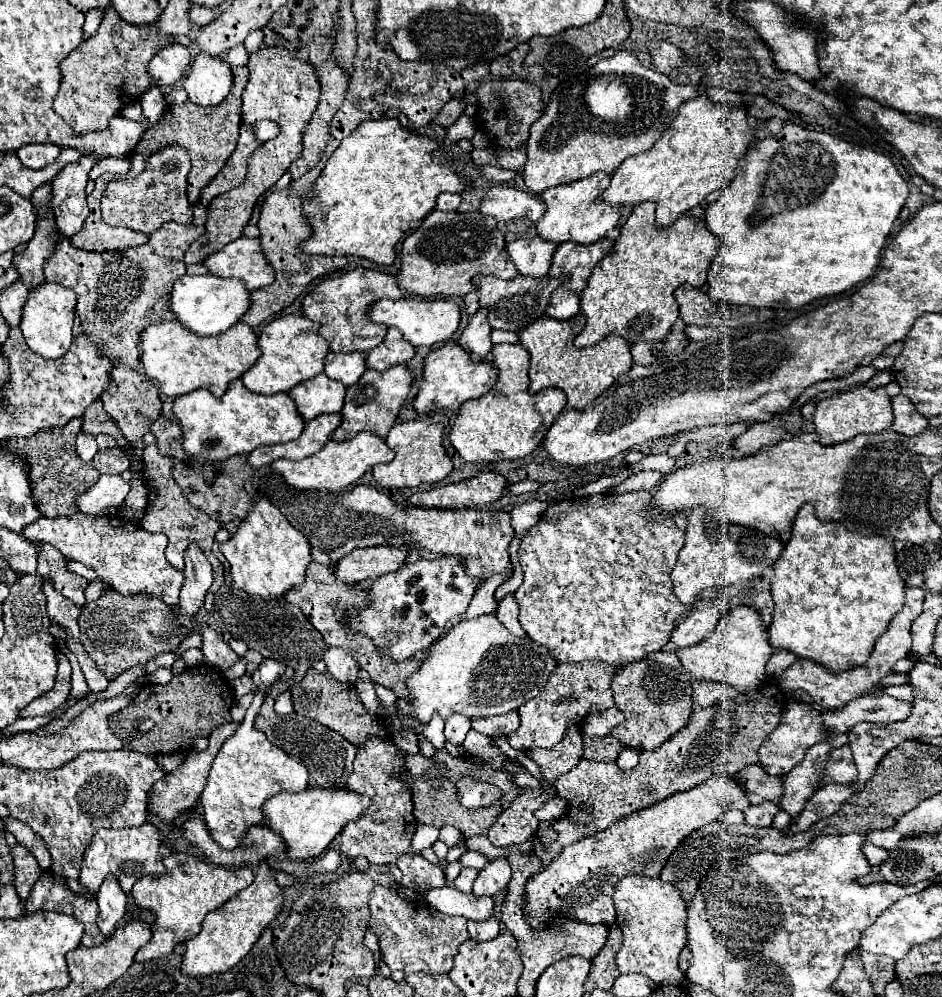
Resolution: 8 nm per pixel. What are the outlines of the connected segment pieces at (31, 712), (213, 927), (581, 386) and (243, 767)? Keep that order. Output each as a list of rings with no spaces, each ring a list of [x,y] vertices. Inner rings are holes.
[[[58,649],[56,653],[56,659],[58,659],[58,673],[56,673],[56,681],[54,681],[54,687],[36,697],[30,705],[26,705],[22,711],[20,711],[20,717],[38,717],[38,715],[46,715],[50,711],[54,711],[56,707],[60,707],[66,697],[70,695],[70,675],[72,675],[72,667],[70,667],[70,661],[66,659],[66,655]]]
[[[262,861],[254,883],[236,893],[220,909],[208,913],[202,923],[202,931],[186,941],[186,953],[182,963],[184,975],[208,977],[232,969],[252,949],[264,927],[268,927],[276,919],[276,915],[282,911],[282,905],[284,905],[284,891],[276,883],[274,871]]]
[[[548,315],[532,321],[520,331],[520,345],[532,355],[530,359],[530,393],[538,393],[544,387],[560,387],[572,409],[582,411],[588,403],[592,403],[604,389],[608,389],[622,373],[632,367],[630,345],[618,333],[608,333],[592,347],[576,349],[574,347],[574,333],[580,325],[580,315],[558,321]]]
[[[258,689],[244,721],[216,755],[208,783],[202,791],[200,805],[204,811],[206,827],[212,839],[226,851],[236,849],[250,827],[264,823],[262,805],[266,799],[280,791],[304,791],[308,787],[308,769],[272,745],[262,731],[254,729],[254,717],[263,701],[264,693]]]

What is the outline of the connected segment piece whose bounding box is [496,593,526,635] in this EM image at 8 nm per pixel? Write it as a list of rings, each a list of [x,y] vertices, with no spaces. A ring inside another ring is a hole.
[[[508,593],[500,603],[498,603],[498,609],[496,609],[496,615],[498,619],[514,633],[514,635],[526,635],[520,621],[518,621],[518,603],[516,599]]]

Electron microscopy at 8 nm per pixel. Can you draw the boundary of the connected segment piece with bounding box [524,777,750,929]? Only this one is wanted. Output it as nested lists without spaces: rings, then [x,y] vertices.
[[[712,777],[690,791],[674,793],[672,797],[652,807],[622,817],[612,827],[596,833],[594,837],[584,837],[584,841],[576,841],[574,845],[564,847],[560,857],[556,857],[548,869],[542,869],[528,879],[524,893],[526,921],[534,929],[544,929],[552,913],[590,925],[612,925],[616,921],[612,895],[616,883],[624,875],[642,873],[644,877],[658,877],[664,861],[668,861],[676,845],[688,833],[716,821],[718,815],[728,809],[748,809],[750,803],[744,795],[746,793],[736,779]]]

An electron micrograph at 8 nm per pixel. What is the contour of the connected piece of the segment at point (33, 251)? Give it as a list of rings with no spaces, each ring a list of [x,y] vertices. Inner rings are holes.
[[[50,183],[38,187],[32,193],[32,203],[38,211],[38,223],[36,223],[36,233],[32,241],[28,243],[26,251],[20,255],[14,255],[14,265],[20,271],[20,281],[28,287],[34,289],[44,283],[44,273],[42,265],[48,257],[52,257],[52,247],[58,241],[56,233],[56,223],[54,223],[54,213],[50,207],[52,199],[52,187]]]

